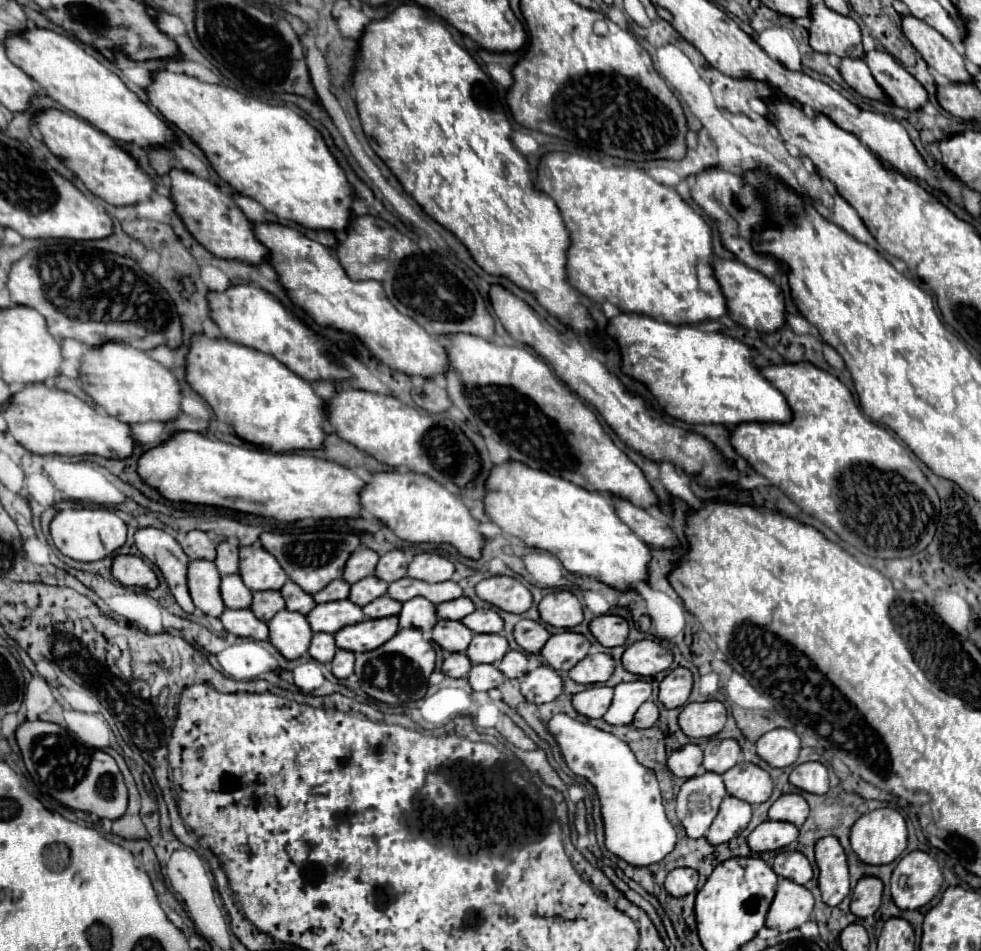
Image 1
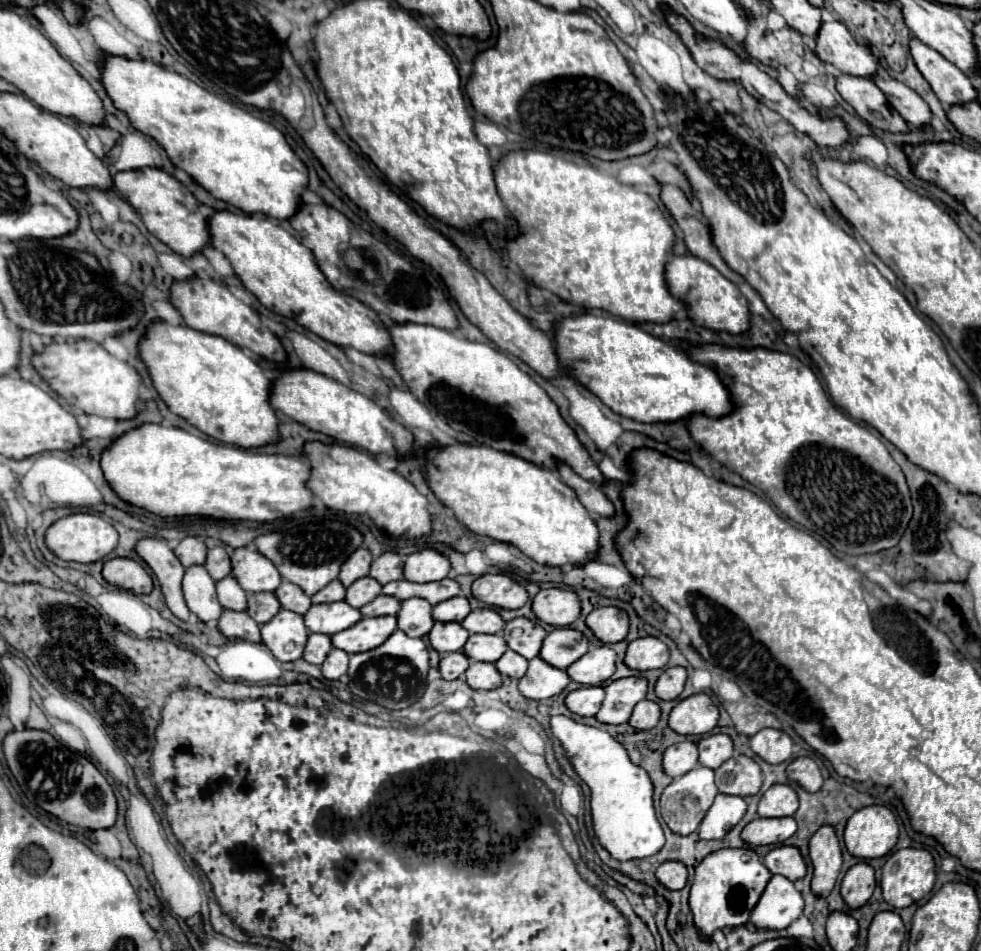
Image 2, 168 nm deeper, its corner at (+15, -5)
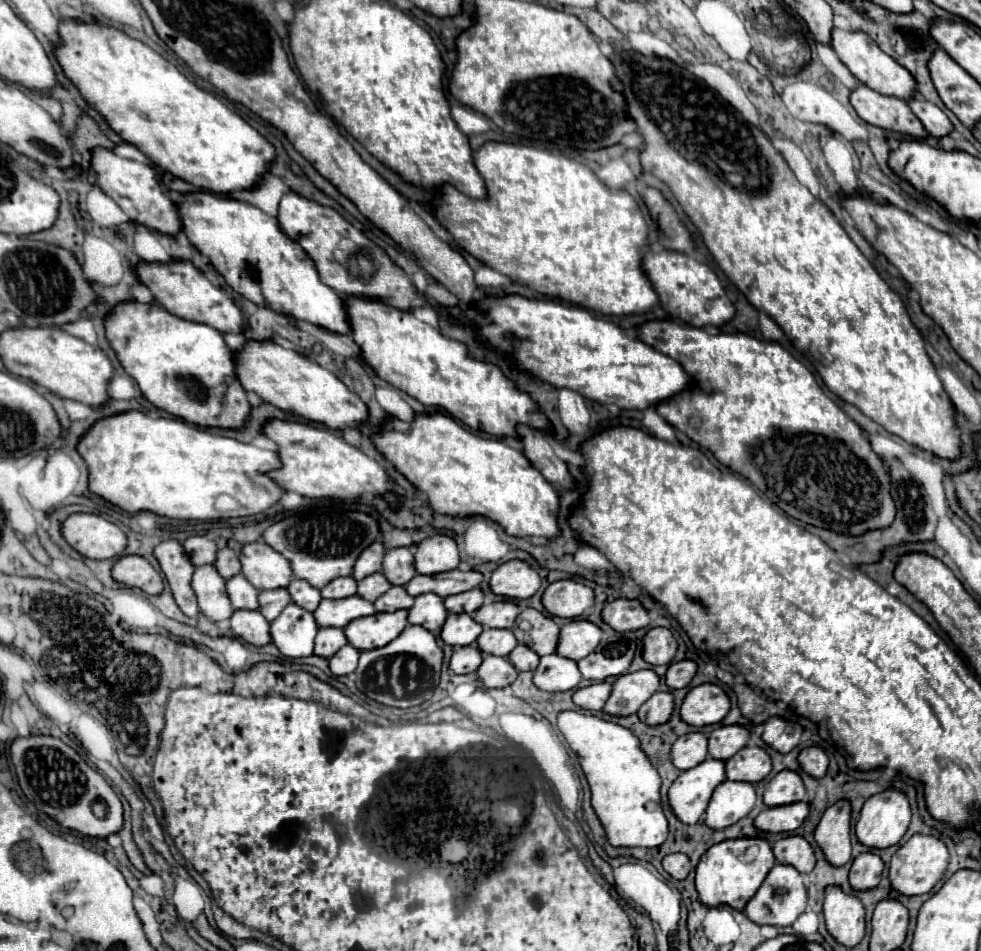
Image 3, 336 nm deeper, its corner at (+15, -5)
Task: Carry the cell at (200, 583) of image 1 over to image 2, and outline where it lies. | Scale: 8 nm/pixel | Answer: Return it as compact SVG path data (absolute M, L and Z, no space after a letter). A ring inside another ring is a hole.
M190 566L186 568L182 590L186 606L192 614L196 614L202 622L210 622L220 618L222 606L216 598L216 582L208 576L204 566Z

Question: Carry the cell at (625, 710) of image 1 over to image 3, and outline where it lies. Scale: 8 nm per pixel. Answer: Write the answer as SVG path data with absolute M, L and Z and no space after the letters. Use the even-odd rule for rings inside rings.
M638 670L622 674L612 688L604 712L612 716L630 716L660 688L660 676L654 670Z

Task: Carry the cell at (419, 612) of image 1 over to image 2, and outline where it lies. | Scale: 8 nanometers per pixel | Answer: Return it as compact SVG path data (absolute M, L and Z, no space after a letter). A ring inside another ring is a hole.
M408 598L400 604L400 612L396 614L398 628L406 632L410 638L422 638L434 626L432 606L424 598Z

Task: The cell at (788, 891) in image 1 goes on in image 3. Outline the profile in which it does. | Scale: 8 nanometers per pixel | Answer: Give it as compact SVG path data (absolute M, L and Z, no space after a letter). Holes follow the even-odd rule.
M774 864L774 868L768 872L758 892L748 900L744 914L756 924L792 926L792 922L806 910L806 902L808 902L808 894L802 884L800 872L790 864Z

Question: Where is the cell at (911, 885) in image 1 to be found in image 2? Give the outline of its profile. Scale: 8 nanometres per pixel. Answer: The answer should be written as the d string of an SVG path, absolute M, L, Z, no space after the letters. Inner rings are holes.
M896 850L882 868L882 896L894 908L906 908L922 900L934 886L934 858L926 850Z

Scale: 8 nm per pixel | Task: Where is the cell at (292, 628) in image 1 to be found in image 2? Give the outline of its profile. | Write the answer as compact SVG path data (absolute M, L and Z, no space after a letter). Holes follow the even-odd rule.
M280 610L270 622L260 626L262 642L280 662L292 662L302 656L308 632L300 614Z

